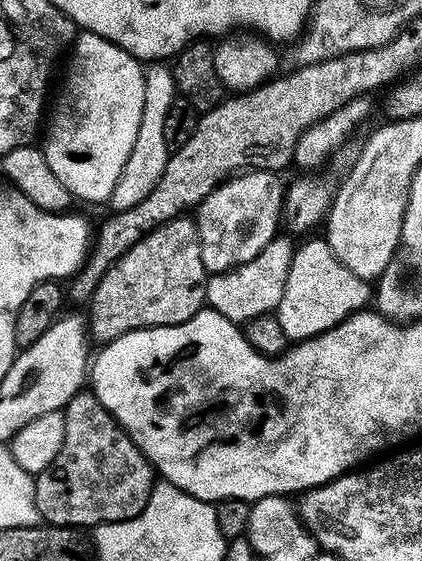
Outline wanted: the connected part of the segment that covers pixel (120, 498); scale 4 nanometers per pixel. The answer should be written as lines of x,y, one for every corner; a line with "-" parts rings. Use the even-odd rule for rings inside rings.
90,390
77,393
67,403
67,407
62,409
62,414
65,418
65,442
61,442
57,458
53,458
53,462
49,462
49,466
34,477
35,505
40,521
56,528
94,530
100,524
137,518
137,514
145,510
151,497
151,489
157,483
157,473
145,454

